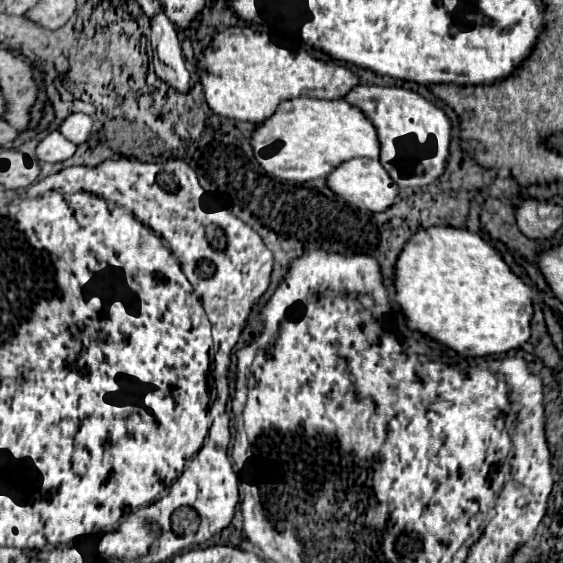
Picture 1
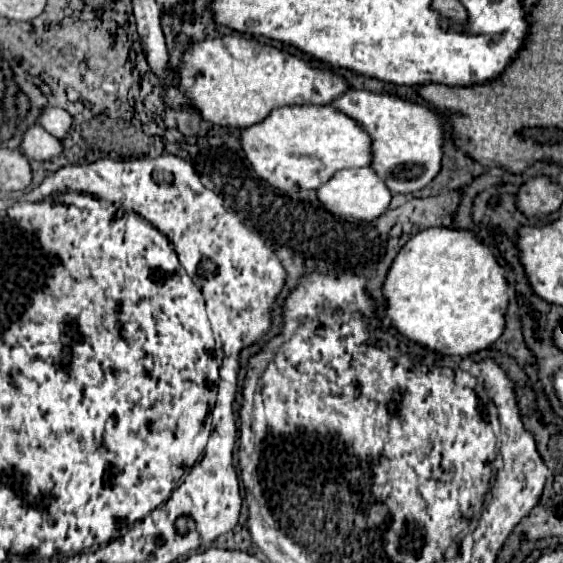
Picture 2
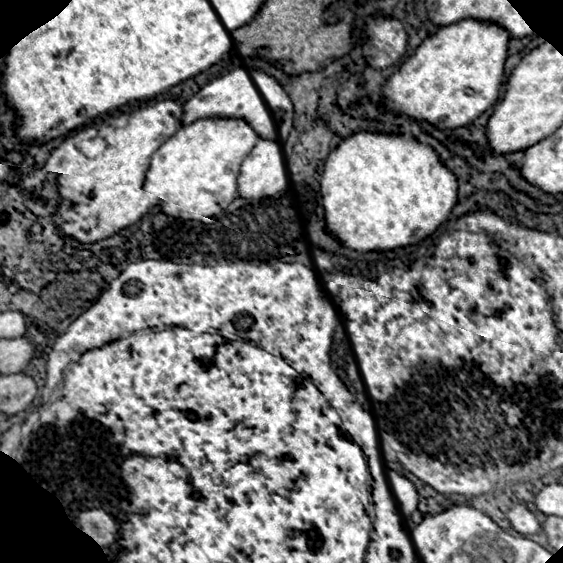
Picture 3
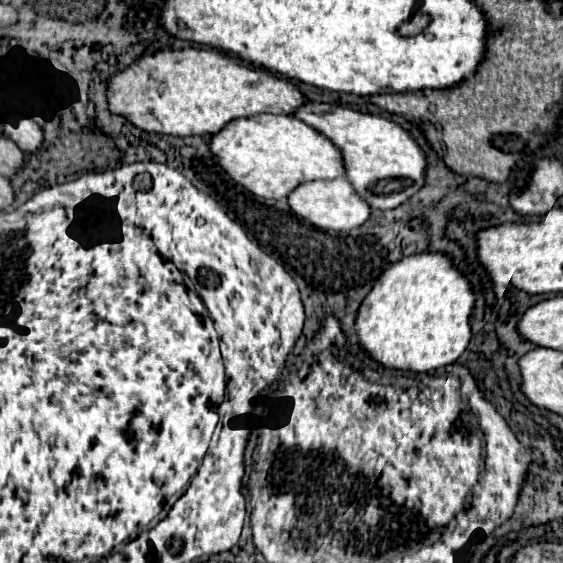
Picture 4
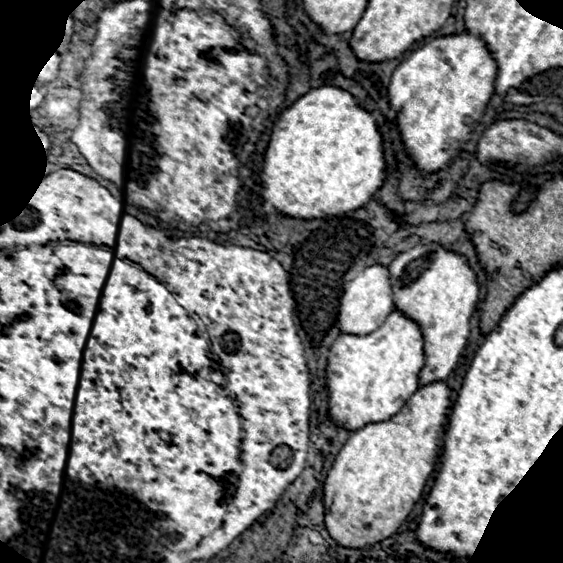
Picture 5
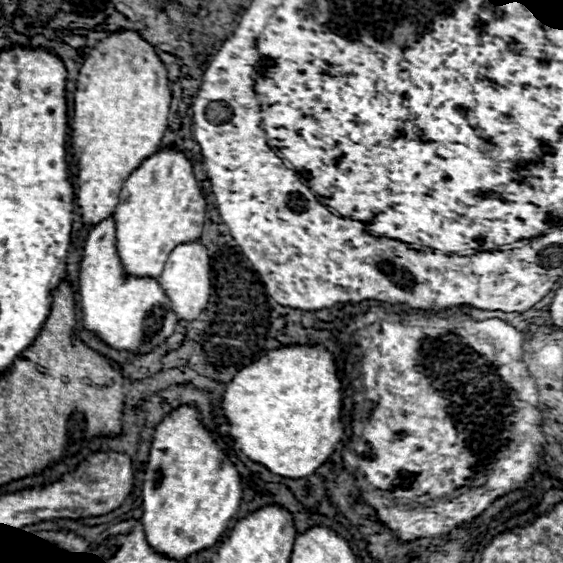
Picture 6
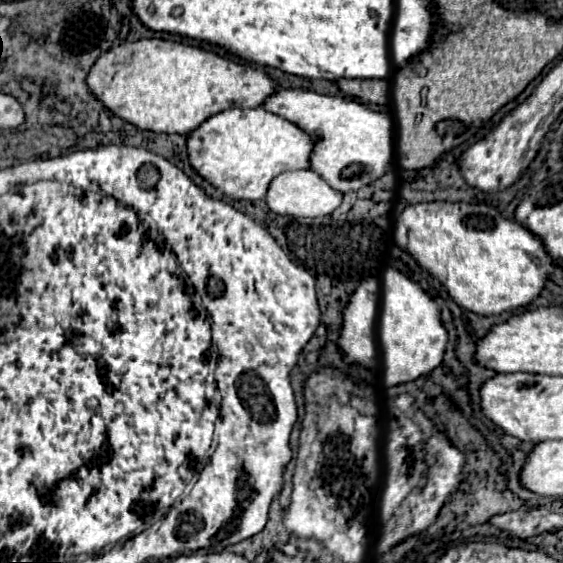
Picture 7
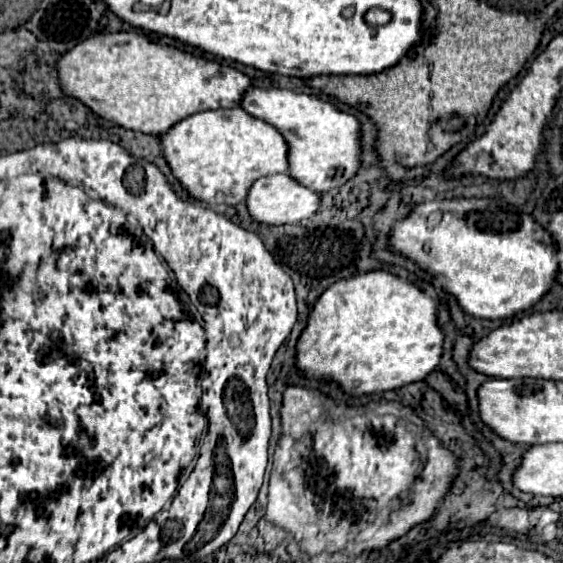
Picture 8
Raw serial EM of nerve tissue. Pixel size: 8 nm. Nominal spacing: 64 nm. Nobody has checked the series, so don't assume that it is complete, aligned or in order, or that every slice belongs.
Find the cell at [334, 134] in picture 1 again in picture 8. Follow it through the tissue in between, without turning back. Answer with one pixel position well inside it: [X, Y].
[217, 156]

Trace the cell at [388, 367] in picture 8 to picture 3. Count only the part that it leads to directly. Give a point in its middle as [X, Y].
[385, 190]

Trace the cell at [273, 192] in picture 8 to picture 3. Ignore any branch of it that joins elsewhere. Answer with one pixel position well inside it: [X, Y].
[269, 169]

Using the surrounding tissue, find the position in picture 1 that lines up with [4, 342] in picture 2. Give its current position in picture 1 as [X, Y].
[12, 344]

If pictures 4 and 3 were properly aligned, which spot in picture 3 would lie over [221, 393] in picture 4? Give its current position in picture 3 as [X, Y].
[321, 398]

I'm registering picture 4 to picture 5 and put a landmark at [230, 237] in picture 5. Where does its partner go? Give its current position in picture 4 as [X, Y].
[298, 356]

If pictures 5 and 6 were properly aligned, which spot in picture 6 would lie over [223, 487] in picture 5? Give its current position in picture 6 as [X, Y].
[267, 76]

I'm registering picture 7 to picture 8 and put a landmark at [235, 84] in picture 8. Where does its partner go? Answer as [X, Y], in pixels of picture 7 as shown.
[245, 84]

